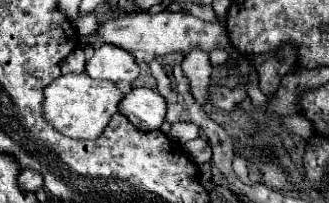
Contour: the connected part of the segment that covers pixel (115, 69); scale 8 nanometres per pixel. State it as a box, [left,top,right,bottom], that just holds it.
[86,45,140,83]

